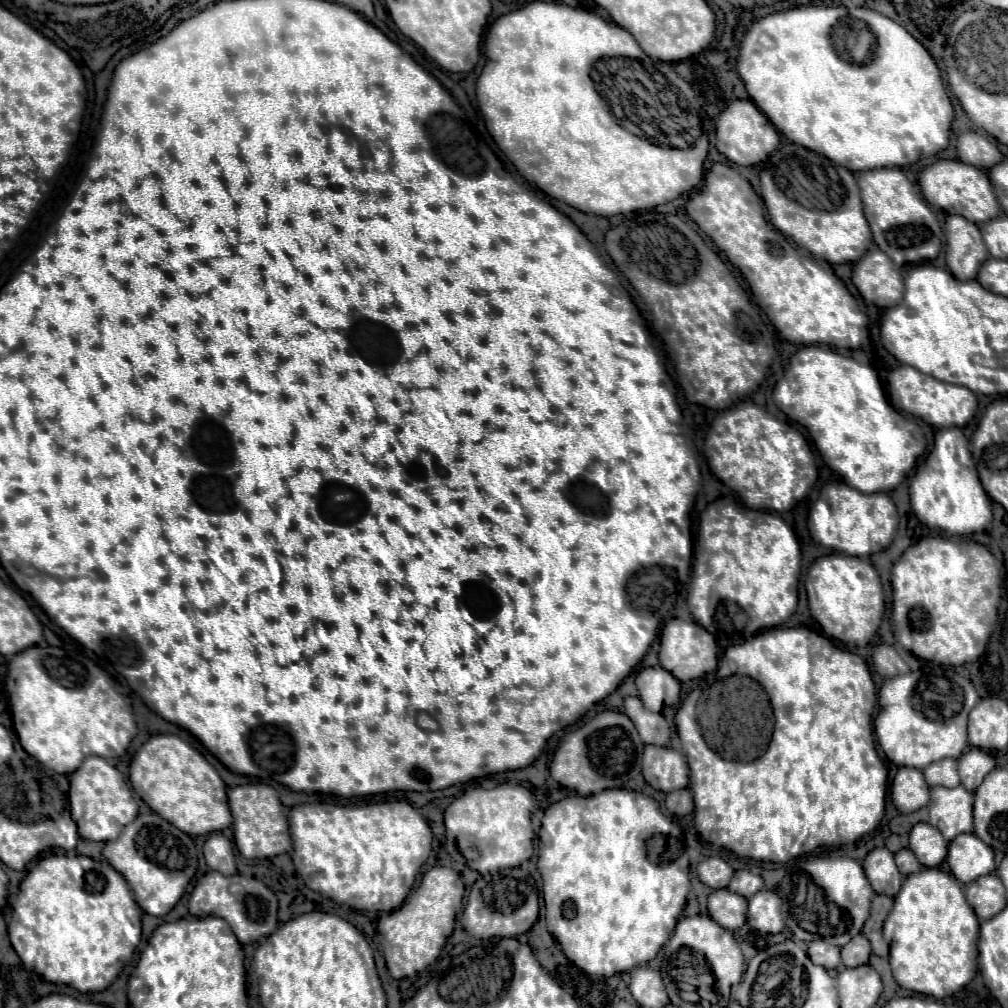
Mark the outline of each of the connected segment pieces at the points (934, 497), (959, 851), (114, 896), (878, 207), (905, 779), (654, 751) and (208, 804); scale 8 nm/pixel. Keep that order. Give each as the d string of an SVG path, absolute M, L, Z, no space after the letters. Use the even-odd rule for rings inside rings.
M956 427L937 430L933 450L917 468L909 484L911 510L927 528L945 532L947 536L969 536L983 532L991 520L991 500L983 490L976 464L968 448L963 432ZM957 437L963 439L966 446L957 452Z
M961 834L957 840L951 840L947 862L953 876L963 884L969 884L995 870L993 850L975 834Z
M51 854L47 858L41 858L33 868L31 872L25 876L25 880L21 882L19 893L14 895L9 903L13 909L9 920L9 939L15 952L19 954L19 958L23 960L25 966L33 968L37 974L41 974L47 982L53 982L53 984L67 984L67 986L73 986L75 990L79 992L101 992L105 990L115 978L117 974L121 972L123 964L132 958L136 947L141 939L141 910L137 908L131 892L129 892L129 886L125 884L125 878L119 874L119 872L113 872L113 868L109 868L109 864L103 862L95 862L87 856L65 856L65 854Z
M879 168L855 174L861 188L865 216L869 220L875 244L897 264L935 260L941 250L941 226L929 210L923 194L909 182L899 168Z
M899 768L891 782L891 800L901 814L911 814L929 802L929 786L917 768Z
M645 746L641 770L647 784L661 792L687 788L689 782L689 766L685 764L685 756L673 748Z
M161 734L149 738L131 762L129 780L133 790L141 796L143 802L147 802L153 812L169 820L169 824L181 828L181 832L189 836L219 832L233 824L225 782L221 780L217 770L203 758L203 754L199 754L179 736Z

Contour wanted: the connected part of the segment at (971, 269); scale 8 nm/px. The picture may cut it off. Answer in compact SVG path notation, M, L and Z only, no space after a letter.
M947 216L945 222L945 262L957 280L973 280L985 262L987 252L977 224L963 216Z

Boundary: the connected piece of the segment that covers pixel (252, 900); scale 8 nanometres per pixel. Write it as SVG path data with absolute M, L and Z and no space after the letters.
M207 872L193 888L189 896L189 912L197 918L221 916L233 928L241 944L251 944L269 936L277 928L277 898L257 878L249 876L221 876L219 872Z

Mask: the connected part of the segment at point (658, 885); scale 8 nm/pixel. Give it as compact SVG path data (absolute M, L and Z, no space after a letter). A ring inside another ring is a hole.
M603 790L599 794L593 794L593 796L567 796L565 800L561 802L555 802L551 804L547 810L545 810L545 816L543 816L543 822L541 822L541 832L539 832L539 838L541 838L541 846L539 846L539 860L537 860L537 868L539 872L545 872L545 880L543 880L543 900L545 900L545 916L547 916L547 930L555 936L555 940L559 942L561 946L561 952L573 960L583 972L587 974L597 974L597 976L613 976L613 974L621 974L621 972L629 972L631 968L635 968L637 964L643 964L643 962L649 962L657 956L657 952L661 950L661 946L669 940L671 932L677 924L677 918L681 914L681 910L685 908L685 900L687 900L687 892L689 892L689 861L691 872L697 874L697 866L705 858L710 856L703 856L701 852L703 841L701 841L699 835L685 835L685 850L689 856L689 860L673 860L665 866L659 866L659 864L651 864L647 860L647 850L645 850L645 840L651 838L653 834L669 834L673 824L677 826L679 830L679 836L683 836L681 829L676 821L666 816L659 810L659 804L653 800L653 798L647 798L645 794L641 792L633 792L633 790Z

